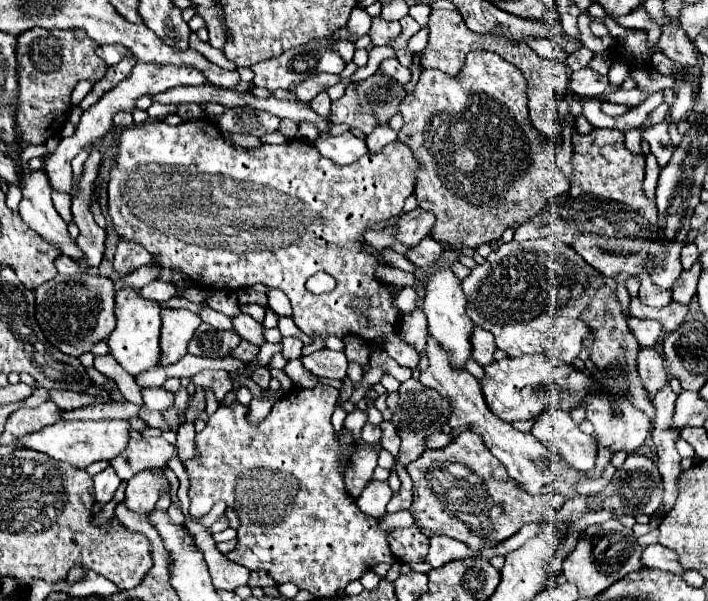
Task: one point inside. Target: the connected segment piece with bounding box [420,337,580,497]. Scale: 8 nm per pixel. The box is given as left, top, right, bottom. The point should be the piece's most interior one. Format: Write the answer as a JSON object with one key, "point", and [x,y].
{"point":[521,453]}

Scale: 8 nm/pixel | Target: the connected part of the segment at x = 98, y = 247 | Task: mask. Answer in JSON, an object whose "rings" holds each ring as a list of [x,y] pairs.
{"rings":[[[94,147],[84,163],[84,177],[82,177],[82,193],[72,199],[72,215],[74,223],[80,229],[80,237],[76,239],[82,251],[86,251],[86,259],[90,259],[92,267],[98,267],[104,257],[104,243],[106,231],[96,225],[92,213],[88,211],[88,201],[94,199],[94,175],[98,173],[98,163],[102,161],[100,151]]]}

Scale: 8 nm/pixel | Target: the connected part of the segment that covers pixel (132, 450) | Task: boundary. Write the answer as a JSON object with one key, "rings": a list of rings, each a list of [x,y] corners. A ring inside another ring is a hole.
{"rings":[[[150,437],[142,441],[130,439],[130,447],[124,451],[124,455],[120,455],[118,459],[112,459],[110,465],[116,469],[122,481],[128,481],[142,467],[166,465],[176,453],[178,453],[178,447],[168,443],[164,437]]]}

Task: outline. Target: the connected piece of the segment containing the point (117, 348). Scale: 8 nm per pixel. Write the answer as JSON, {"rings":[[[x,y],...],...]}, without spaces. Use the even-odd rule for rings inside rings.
{"rings":[[[122,287],[116,293],[116,329],[108,337],[108,349],[116,357],[116,361],[130,373],[140,375],[148,371],[150,367],[160,363],[160,313],[162,307],[158,301],[146,299],[140,295],[140,289],[136,287]]]}

